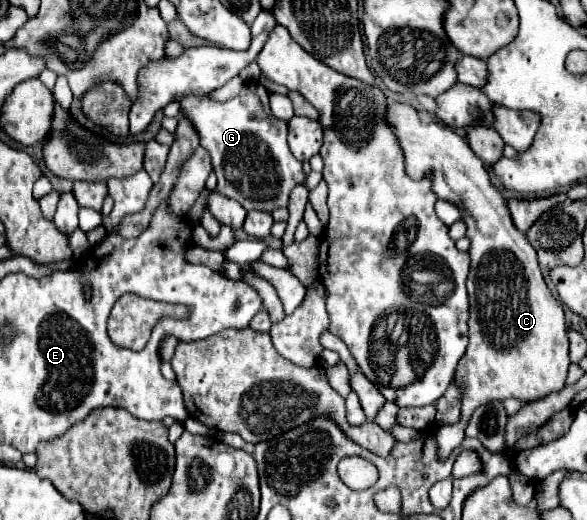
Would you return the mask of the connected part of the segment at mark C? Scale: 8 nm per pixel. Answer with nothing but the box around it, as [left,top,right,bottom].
[385,102,569,458]

